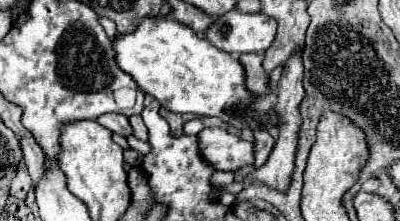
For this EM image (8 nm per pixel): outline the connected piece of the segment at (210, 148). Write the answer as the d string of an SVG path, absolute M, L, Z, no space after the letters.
M205 128L197 138L203 160L215 170L233 172L253 162L253 144L225 128Z

